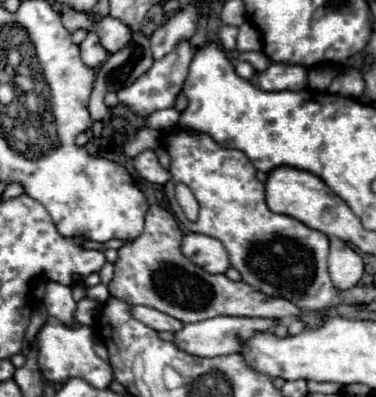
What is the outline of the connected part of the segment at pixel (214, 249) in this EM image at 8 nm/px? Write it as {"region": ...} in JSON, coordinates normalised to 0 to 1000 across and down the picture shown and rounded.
{"region":[[[527,584],[489,589],[484,640],[505,650],[521,670],[553,680],[559,690],[596,690],[612,675],[606,640],[590,610],[553,589],[527,589]]]}

